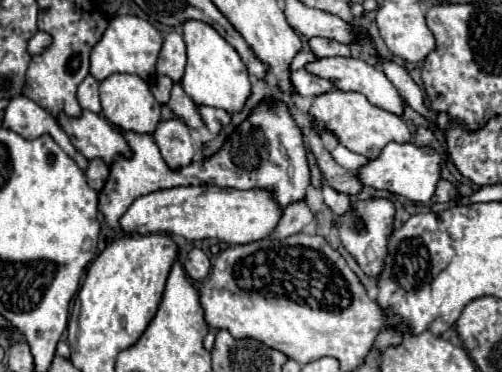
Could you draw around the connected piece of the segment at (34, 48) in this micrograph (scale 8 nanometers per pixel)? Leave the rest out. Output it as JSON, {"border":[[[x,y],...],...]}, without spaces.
{"border":[[[38,31],[30,41],[28,41],[28,53],[30,55],[38,55],[46,49],[46,45],[50,45],[50,35]]]}

